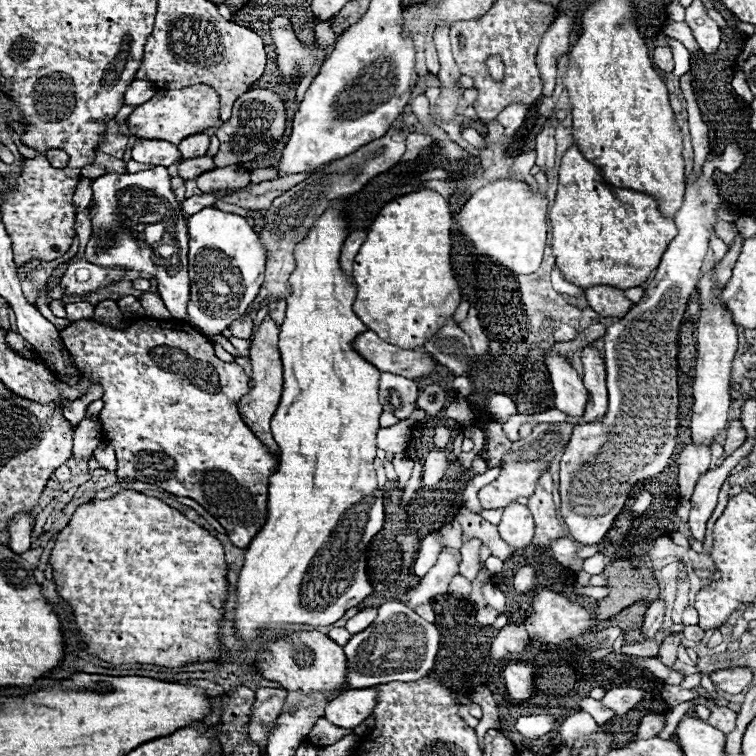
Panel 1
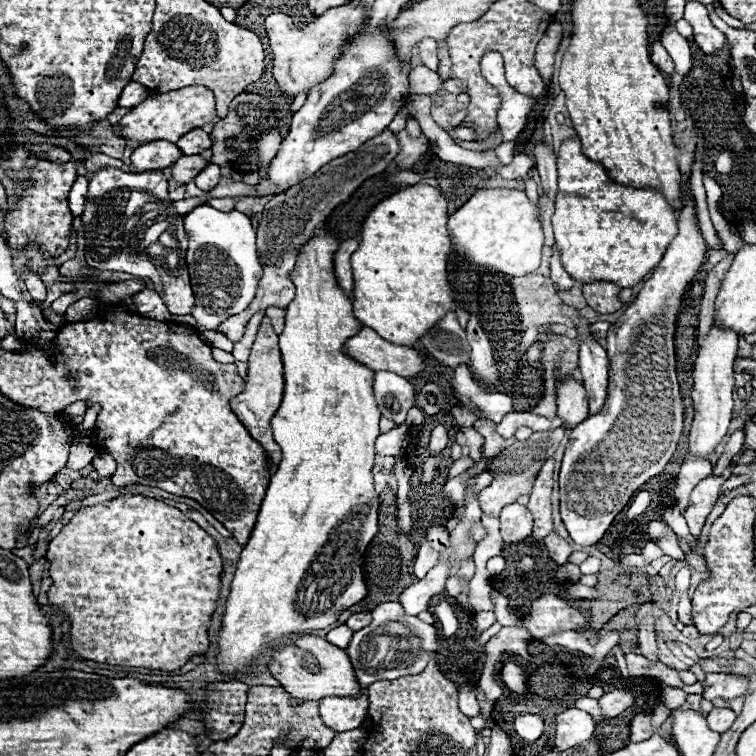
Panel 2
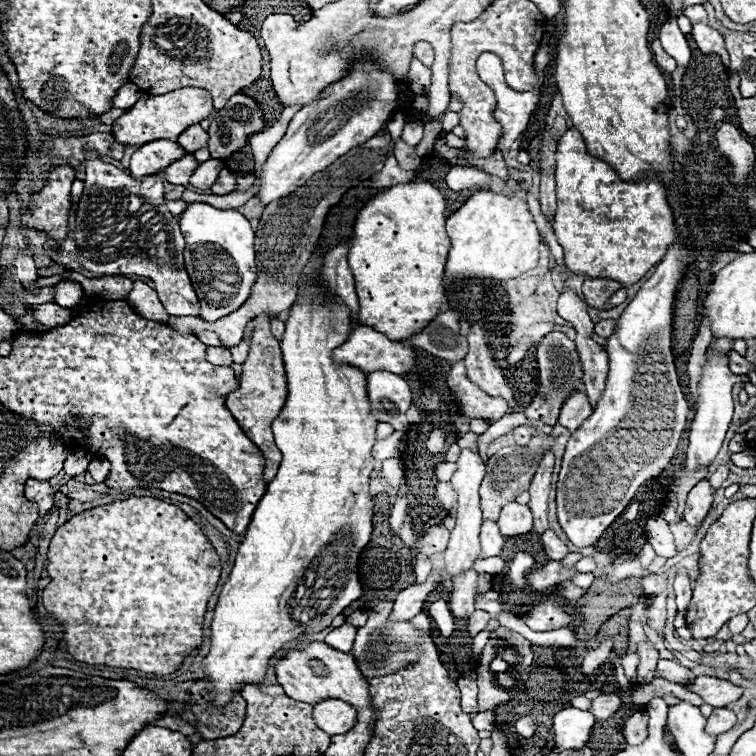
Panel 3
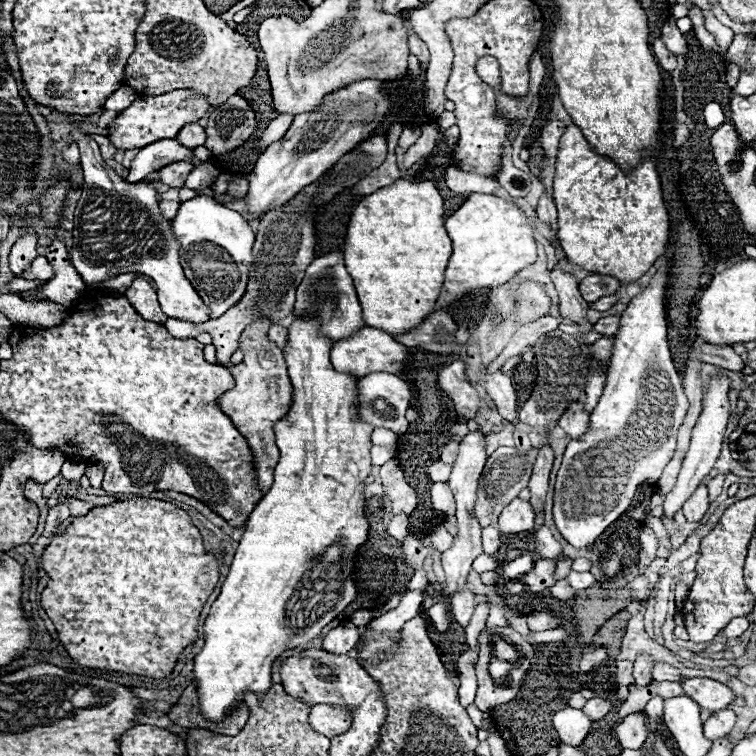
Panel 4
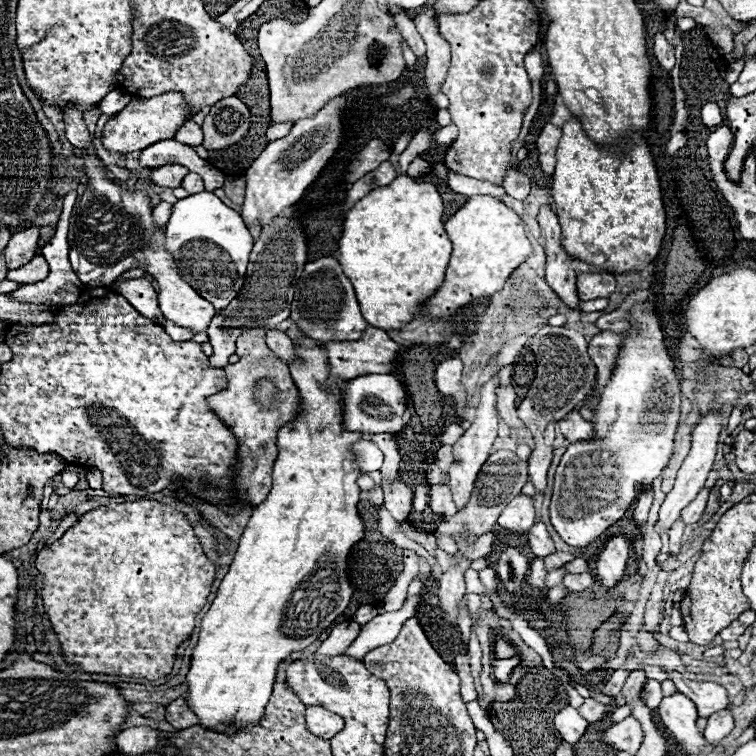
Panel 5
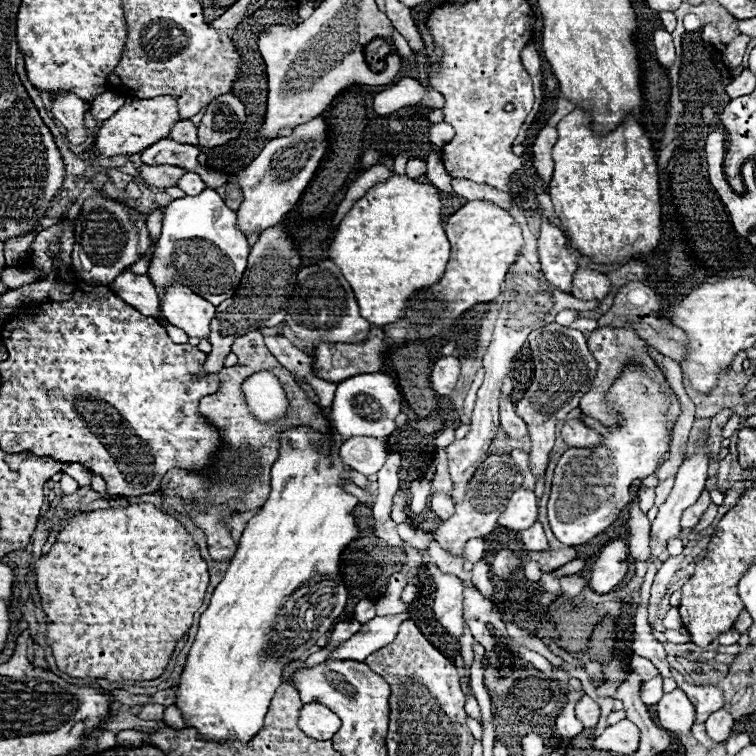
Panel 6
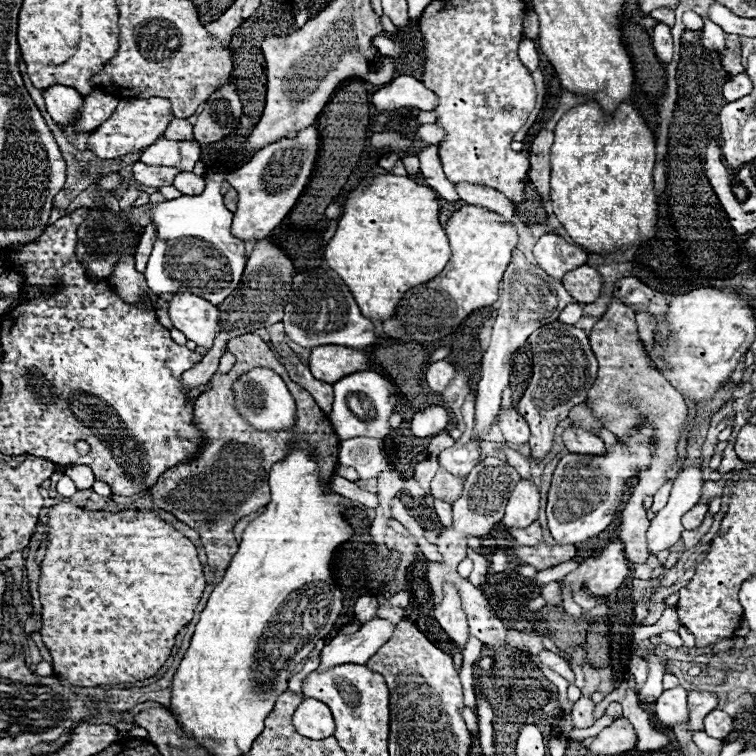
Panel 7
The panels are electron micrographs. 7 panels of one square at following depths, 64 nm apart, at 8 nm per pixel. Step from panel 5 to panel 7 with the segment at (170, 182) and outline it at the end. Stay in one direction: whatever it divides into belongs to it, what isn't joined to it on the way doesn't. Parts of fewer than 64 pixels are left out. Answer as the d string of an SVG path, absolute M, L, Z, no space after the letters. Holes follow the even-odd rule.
M142 162L134 164L134 178L138 184L152 186L152 188L162 188L162 186L172 186L174 176L178 174L178 168L172 166L148 166Z

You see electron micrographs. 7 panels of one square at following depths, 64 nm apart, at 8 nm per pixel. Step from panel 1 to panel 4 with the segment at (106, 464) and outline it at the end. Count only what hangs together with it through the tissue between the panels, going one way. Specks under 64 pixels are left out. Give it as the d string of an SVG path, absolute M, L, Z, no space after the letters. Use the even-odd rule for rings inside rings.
M90 464L90 466L86 468L86 476L90 478L90 482L92 482L94 488L100 488L102 478L104 478L104 468L102 468L102 464Z

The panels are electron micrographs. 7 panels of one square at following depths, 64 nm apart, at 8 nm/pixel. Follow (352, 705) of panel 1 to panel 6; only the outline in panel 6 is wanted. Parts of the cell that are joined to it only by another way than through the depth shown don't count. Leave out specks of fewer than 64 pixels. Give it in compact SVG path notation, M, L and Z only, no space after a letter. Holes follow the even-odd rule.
M318 702L304 704L298 720L298 726L316 740L330 740L332 734L338 732L340 724L342 722L338 720L338 716Z

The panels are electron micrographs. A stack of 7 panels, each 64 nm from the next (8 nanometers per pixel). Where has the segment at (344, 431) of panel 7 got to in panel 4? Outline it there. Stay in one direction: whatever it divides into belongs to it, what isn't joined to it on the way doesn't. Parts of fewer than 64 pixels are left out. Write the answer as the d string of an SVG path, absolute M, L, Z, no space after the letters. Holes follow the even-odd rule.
M372 372L358 382L360 416L372 426L384 426L396 434L404 434L408 420L404 418L410 408L412 392L408 384L388 372Z

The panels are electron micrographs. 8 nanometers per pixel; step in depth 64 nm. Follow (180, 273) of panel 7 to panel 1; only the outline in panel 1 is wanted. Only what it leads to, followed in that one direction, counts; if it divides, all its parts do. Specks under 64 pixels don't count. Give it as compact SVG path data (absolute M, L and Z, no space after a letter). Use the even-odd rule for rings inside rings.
M204 208L188 218L190 252L190 300L188 322L198 326L204 334L222 334L234 320L238 320L246 308L258 296L264 282L266 248L252 230L246 218L218 208Z

